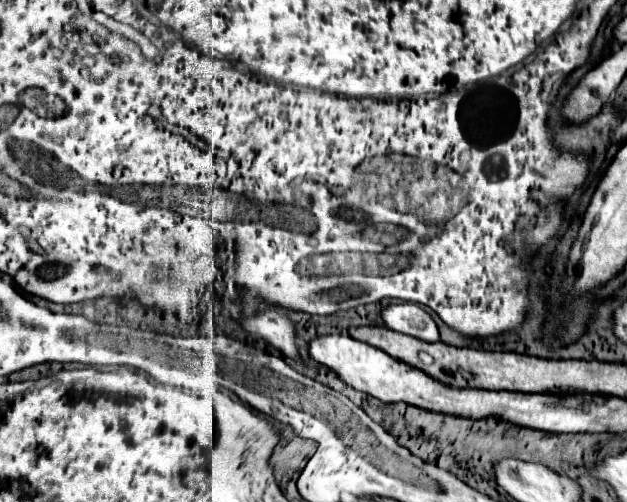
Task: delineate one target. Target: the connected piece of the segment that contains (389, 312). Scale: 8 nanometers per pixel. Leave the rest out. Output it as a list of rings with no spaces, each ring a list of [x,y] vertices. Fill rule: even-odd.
[[[412,302],[388,304],[382,308],[380,314],[384,324],[396,332],[404,332],[408,336],[428,340],[428,342],[440,340],[440,334],[432,316]]]

